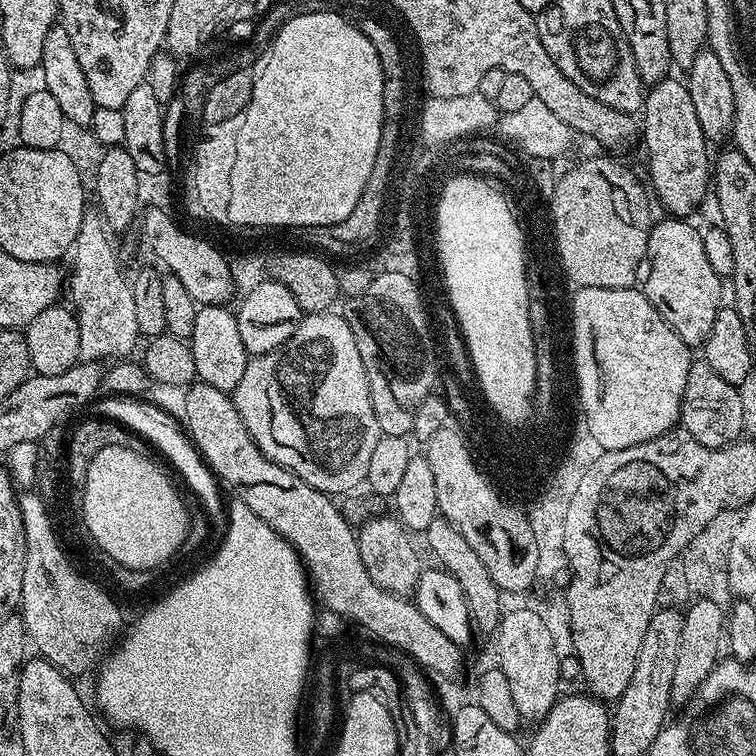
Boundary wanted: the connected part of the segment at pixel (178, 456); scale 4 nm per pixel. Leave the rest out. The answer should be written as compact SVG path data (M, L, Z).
M111 394L105 395L103 398L105 400L97 399L95 401L95 415L105 420L113 420L115 424L130 429L151 447L153 444L180 471L180 476L188 483L189 490L200 499L200 504L204 507L205 514L208 515L209 521L207 520L207 523L209 525L212 523L217 530L227 528L228 513L226 511L226 499L224 500L223 494L220 493L221 485L212 469L205 463L204 457L200 455L199 449L186 435L185 429L180 424L179 426L176 425L175 418L170 413L163 412L158 405L147 404L147 399L144 398Z

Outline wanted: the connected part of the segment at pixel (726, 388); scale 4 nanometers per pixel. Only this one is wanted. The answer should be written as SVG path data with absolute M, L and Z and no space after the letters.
M692 363L686 378L686 390L682 394L678 424L707 448L727 448L729 444L739 441L744 432L739 387L726 382L726 378L721 378L719 374L714 374L714 370L710 370L708 364Z

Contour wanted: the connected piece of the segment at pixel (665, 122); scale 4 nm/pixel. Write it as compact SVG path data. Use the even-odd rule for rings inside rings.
M665 78L659 80L658 83L651 85L647 89L644 98L644 107L642 109L642 144L644 140L644 148L648 151L648 176L652 179L651 191L654 193L656 191L656 196L660 199L660 204L665 208L667 215L672 218L688 218L691 217L691 212L699 206L704 200L704 195L709 195L710 192L710 156L708 160L708 151L710 151L710 145L707 140L704 139L702 134L702 125L698 122L698 114L694 114L694 101L690 99L690 90L688 89L687 83L683 79L672 80L673 78Z

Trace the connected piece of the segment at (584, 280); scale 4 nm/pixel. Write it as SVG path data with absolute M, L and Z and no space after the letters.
M600 154L600 155L604 155L604 156L592 156L592 157L588 156L587 158L584 158L581 162L581 166L576 168L576 170L574 172L572 172L572 174L570 176L568 176L568 179L563 180L563 184L560 184L559 192L556 192L556 201L555 201L556 227L559 228L561 251L563 253L564 262L567 265L567 268L570 271L570 273L572 273L572 279L573 279L574 283L577 283L580 286L585 286L585 285L611 285L614 288L631 288L631 287L633 287L633 285L635 285L637 283L636 271L638 271L639 268L640 268L640 271L641 271L642 265L645 263L645 260L646 260L646 257L647 257L647 254L648 254L648 239L650 238L650 234L652 233L652 226L653 226L653 223L654 223L654 217L652 217L652 208L651 208L650 205L648 205L649 193L646 191L646 188L645 188L646 193L644 193L644 188L643 188L642 185L640 185L639 178L636 177L635 174L632 173L630 169L623 168L623 166L620 165L619 162L616 161L616 160L611 160L611 158L608 157L608 156L611 156L611 155L608 155L608 154Z

